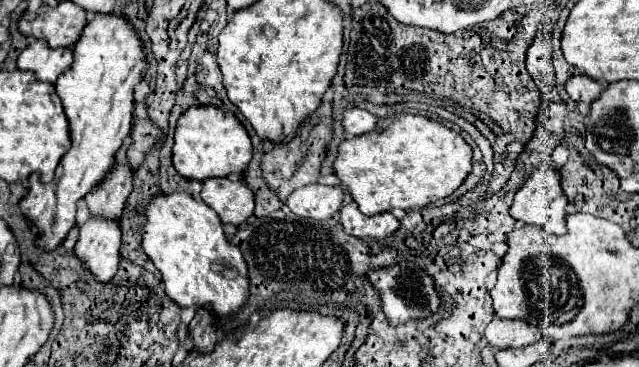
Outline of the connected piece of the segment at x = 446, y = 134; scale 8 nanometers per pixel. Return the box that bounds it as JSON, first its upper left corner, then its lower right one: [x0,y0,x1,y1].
[334,115,472,215]

